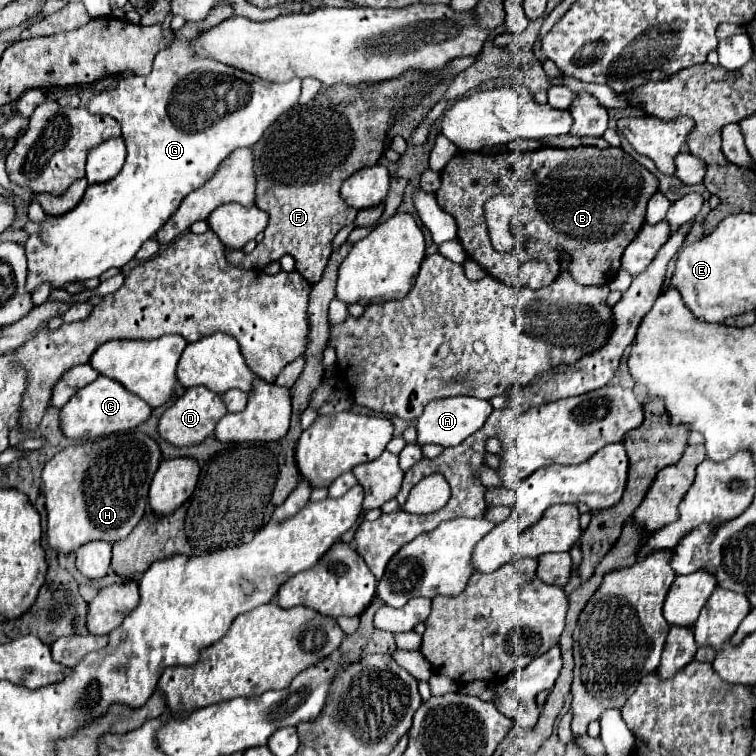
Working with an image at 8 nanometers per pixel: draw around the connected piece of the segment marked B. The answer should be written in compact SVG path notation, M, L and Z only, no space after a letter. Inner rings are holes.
M542 147L538 151L508 151L502 155L484 155L484 153L472 153L462 151L458 153L440 173L440 189L436 191L438 205L450 213L456 219L458 225L458 239L470 259L480 263L492 277L506 285L514 287L530 287L530 289L542 289L550 285L558 269L562 265L562 255L570 257L570 273L576 283L580 285L608 285L618 269L620 259L626 249L626 245L636 237L640 227L644 225L646 215L646 203L658 189L658 179L642 167L638 161L634 161L628 153L624 153L620 147L572 147L572 149L554 149L554 147ZM508 193L516 195L524 201L530 213L528 217L528 229L532 231L532 239L528 247L512 249L510 253L498 253L490 245L488 227L482 219L482 205L488 197Z

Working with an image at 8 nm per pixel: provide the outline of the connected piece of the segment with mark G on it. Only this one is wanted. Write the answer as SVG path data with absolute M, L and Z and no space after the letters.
M174 41L156 55L150 75L130 75L120 79L114 89L96 93L86 103L86 109L94 115L110 115L120 123L128 147L124 167L114 179L88 185L84 197L72 211L26 225L30 235L24 245L28 257L26 291L32 295L44 283L50 283L52 289L64 289L68 283L100 277L110 267L124 267L140 245L154 237L170 219L182 199L206 183L232 151L252 147L278 115L298 103L300 83L298 77L286 83L270 83L214 59L196 59L188 41Z

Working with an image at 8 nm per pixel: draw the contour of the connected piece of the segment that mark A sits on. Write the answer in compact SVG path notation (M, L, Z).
M448 397L448 399L430 401L424 407L422 417L416 421L418 445L426 445L426 443L436 443L440 447L460 445L466 437L474 435L486 423L490 413L492 413L490 401L484 401L478 397Z

